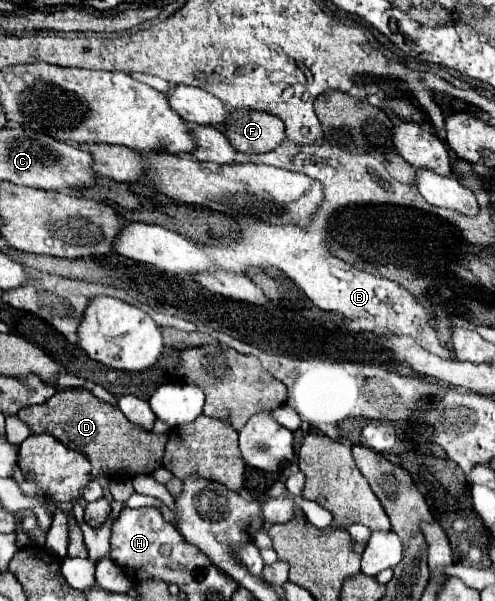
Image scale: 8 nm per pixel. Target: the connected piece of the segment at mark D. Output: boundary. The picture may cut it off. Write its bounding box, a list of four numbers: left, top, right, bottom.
[18,387,168,479]

